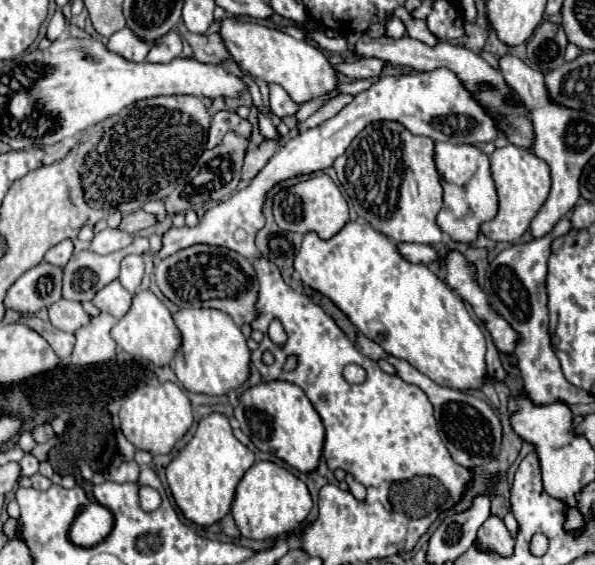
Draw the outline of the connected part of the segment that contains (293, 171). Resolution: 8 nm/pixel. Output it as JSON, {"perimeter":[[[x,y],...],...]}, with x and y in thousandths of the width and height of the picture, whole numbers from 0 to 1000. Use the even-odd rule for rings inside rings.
{"perimeter":[[[728,124],[728,127],[704,127],[704,131],[674,131],[674,135],[644,135],[627,145],[627,152],[607,166],[600,166],[570,202],[553,209],[550,216],[536,219],[526,230],[499,237],[489,244],[472,269],[466,265],[462,276],[442,294],[442,301],[402,340],[395,340],[385,354],[368,358],[365,365],[351,368],[334,389],[331,400],[287,400],[274,414],[274,435],[264,446],[267,457],[281,457],[308,439],[328,432],[355,432],[355,435],[378,435],[402,446],[412,457],[429,457],[429,414],[445,400],[442,361],[449,340],[459,336],[466,326],[523,308],[533,301],[550,301],[560,294],[563,280],[570,280],[590,248],[624,216],[634,212],[664,212],[687,227],[694,237],[718,241],[731,251],[761,251],[761,255],[815,255],[835,248],[845,234],[839,230],[839,212],[829,209],[812,184],[798,173],[795,163],[785,163],[771,138],[758,124]]]}

